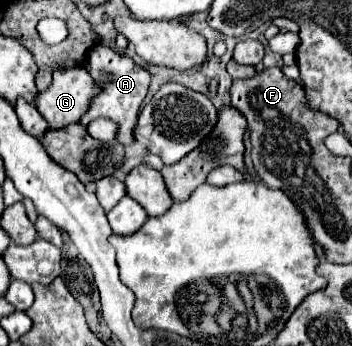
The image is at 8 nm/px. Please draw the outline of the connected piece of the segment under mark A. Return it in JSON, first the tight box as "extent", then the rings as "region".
{"extent":[81,43,149,145],"region":[[[101,43],[89,51],[87,61],[85,61],[85,69],[93,75],[93,79],[99,79],[99,83],[105,85],[105,91],[101,95],[97,95],[97,99],[93,99],[89,111],[81,117],[81,123],[87,125],[93,119],[107,117],[107,119],[115,121],[119,127],[117,141],[123,145],[131,145],[135,141],[133,129],[137,123],[137,115],[139,115],[141,103],[147,95],[147,89],[149,89],[149,73],[141,65],[137,65],[129,55],[125,55],[123,51],[111,49]]]}

